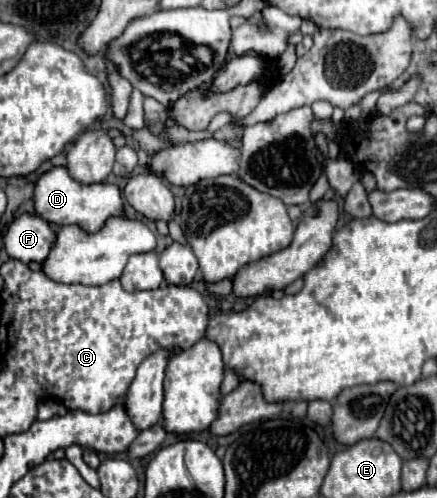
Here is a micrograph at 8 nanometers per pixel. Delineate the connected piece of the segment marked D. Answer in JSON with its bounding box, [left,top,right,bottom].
[33,166,125,234]

